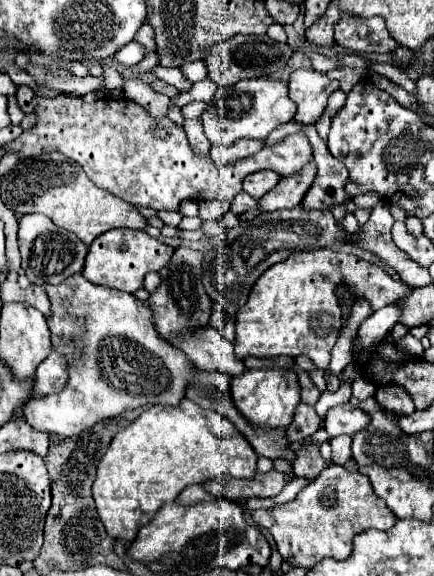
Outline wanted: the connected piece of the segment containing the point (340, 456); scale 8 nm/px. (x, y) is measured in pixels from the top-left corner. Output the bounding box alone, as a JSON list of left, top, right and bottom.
[331,436,353,464]

